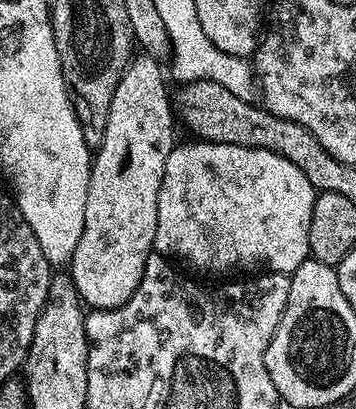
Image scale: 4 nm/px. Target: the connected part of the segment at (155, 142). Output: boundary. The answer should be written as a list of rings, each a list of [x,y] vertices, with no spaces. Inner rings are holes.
[[[138,53],[131,58],[130,64],[126,66],[126,71],[120,77],[120,85],[116,85],[116,93],[112,97],[112,105],[108,113],[108,125],[104,129],[104,141],[96,148],[96,154],[92,159],[90,169],[90,180],[88,181],[88,201],[84,209],[84,233],[80,233],[80,245],[76,245],[76,253],[71,257],[68,264],[68,274],[74,280],[74,288],[78,290],[78,298],[82,300],[87,308],[96,311],[110,311],[114,307],[124,305],[142,280],[146,258],[152,254],[154,238],[156,237],[156,221],[158,220],[158,194],[160,185],[164,181],[164,165],[168,157],[174,152],[176,140],[174,140],[174,123],[176,127],[176,112],[172,106],[172,95],[166,92],[166,79],[162,76],[163,64],[157,59],[153,59],[148,54]]]

